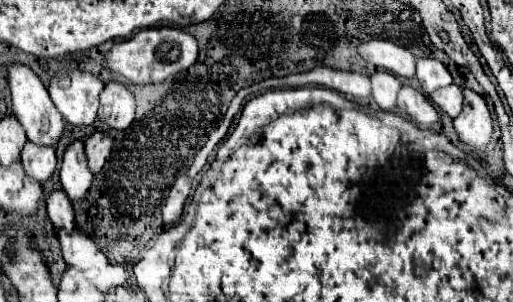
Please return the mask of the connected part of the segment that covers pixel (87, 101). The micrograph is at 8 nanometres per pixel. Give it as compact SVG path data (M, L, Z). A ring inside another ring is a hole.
M71 70L53 80L49 86L49 96L57 110L71 126L93 126L99 110L99 94L103 82L87 72Z

